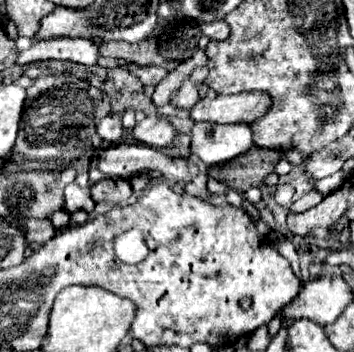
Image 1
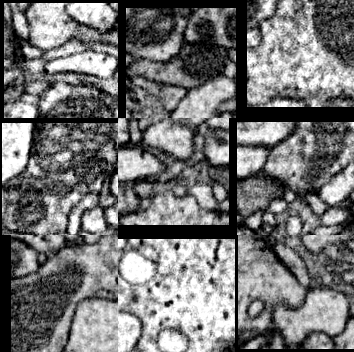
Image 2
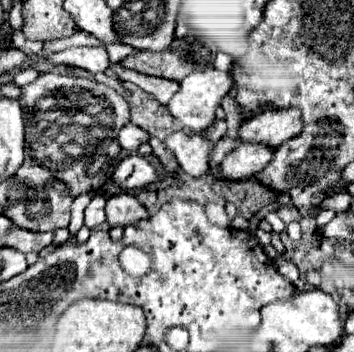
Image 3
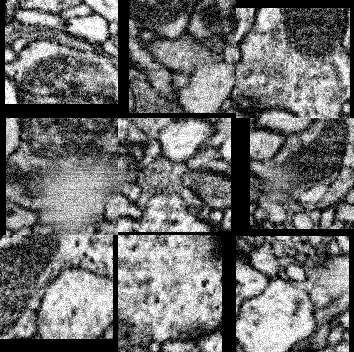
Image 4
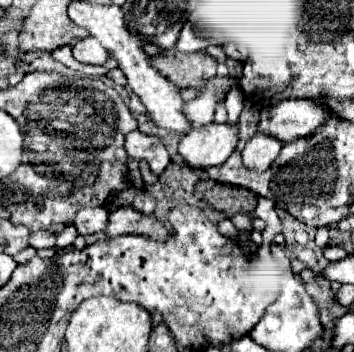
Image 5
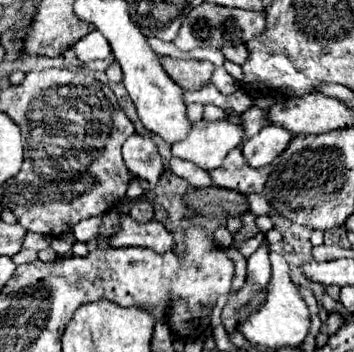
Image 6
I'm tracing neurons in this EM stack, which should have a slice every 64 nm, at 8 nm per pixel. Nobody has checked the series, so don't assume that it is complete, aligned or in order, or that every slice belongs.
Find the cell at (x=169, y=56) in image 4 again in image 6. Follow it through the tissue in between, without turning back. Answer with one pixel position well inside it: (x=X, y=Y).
(x=191, y=75)

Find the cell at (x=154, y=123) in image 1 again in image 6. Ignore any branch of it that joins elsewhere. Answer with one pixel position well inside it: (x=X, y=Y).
(x=211, y=141)

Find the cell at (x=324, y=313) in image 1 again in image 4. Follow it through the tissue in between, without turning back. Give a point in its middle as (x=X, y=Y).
(x=271, y=323)

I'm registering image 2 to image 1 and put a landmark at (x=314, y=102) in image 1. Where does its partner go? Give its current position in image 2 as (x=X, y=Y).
(x=320, y=129)

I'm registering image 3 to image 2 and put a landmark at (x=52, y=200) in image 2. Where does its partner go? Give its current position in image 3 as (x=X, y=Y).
(x=55, y=195)

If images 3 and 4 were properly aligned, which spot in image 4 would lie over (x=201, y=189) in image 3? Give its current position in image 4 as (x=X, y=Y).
(x=180, y=179)

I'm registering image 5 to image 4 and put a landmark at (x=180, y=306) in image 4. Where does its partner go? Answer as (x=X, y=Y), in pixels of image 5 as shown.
(x=214, y=315)

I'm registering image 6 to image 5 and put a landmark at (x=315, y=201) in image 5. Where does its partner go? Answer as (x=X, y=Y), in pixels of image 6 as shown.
(x=315, y=199)

